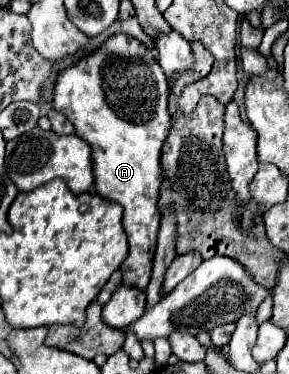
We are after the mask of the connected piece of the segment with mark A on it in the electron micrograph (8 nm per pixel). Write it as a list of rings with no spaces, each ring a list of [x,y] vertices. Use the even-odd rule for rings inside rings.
[[[123,32],[113,34],[95,52],[83,56],[79,62],[59,72],[51,102],[51,106],[57,112],[65,114],[71,120],[77,136],[91,146],[97,194],[115,200],[123,206],[123,228],[129,238],[129,254],[121,264],[123,284],[131,284],[139,290],[145,290],[151,278],[153,254],[157,246],[157,230],[161,222],[161,214],[157,210],[159,186],[161,186],[159,158],[161,158],[161,146],[171,128],[171,116],[167,112],[169,80],[161,70],[159,62],[151,54],[153,52],[145,48],[137,38],[131,38]]]

